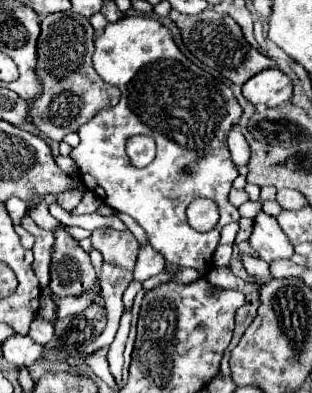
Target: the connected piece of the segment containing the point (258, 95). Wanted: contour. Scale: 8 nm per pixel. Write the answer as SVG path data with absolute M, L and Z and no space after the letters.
M277 68L263 70L243 84L243 96L255 106L257 104L279 106L291 100L293 82Z

